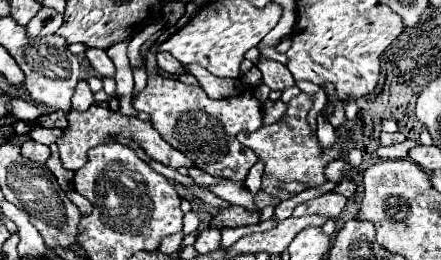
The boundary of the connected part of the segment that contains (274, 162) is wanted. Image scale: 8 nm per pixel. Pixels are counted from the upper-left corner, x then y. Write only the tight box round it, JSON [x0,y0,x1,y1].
[237,93,347,199]

